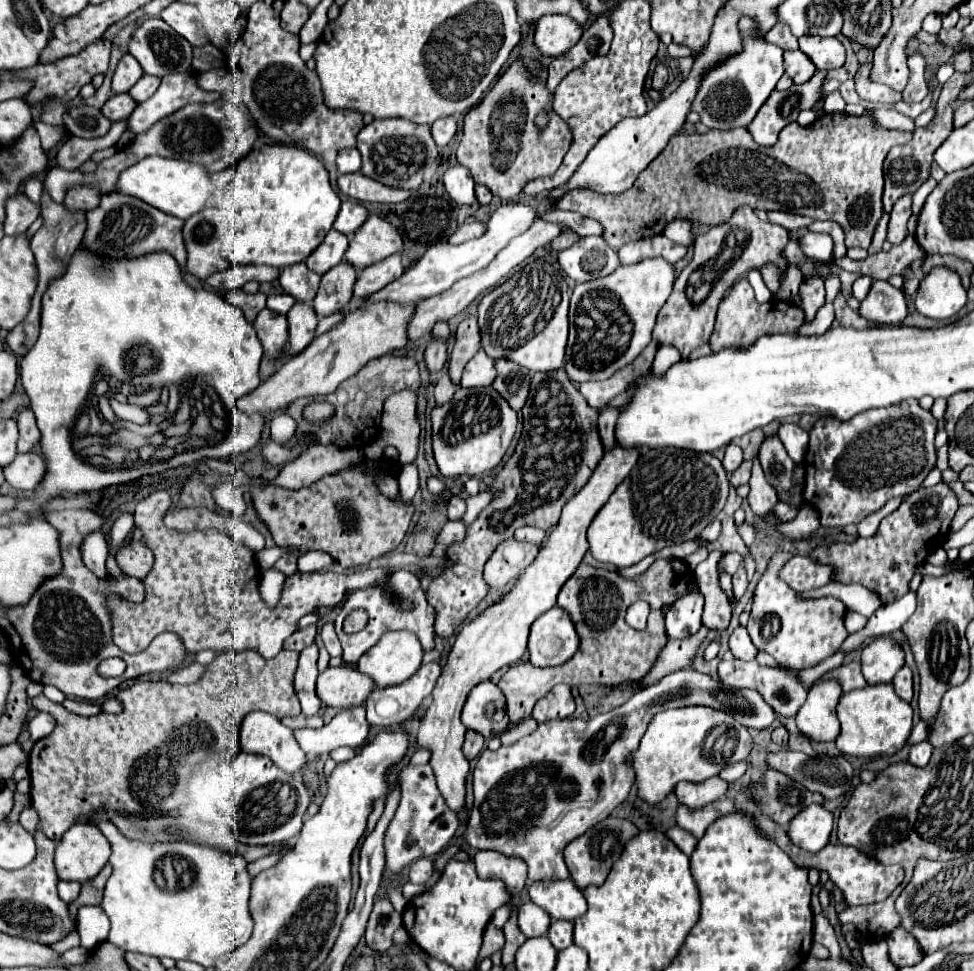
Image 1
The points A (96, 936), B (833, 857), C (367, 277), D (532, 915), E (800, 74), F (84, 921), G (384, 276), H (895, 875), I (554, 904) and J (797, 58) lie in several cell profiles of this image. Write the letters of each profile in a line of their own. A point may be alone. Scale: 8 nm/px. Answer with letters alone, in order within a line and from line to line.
A F
B H
C G
D
E J
I

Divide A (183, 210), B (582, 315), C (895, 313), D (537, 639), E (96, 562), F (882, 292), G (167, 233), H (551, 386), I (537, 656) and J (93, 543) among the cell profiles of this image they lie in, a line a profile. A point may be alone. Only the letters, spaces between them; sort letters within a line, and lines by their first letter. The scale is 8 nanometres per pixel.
A
B
C F
D I
E J
G
H

